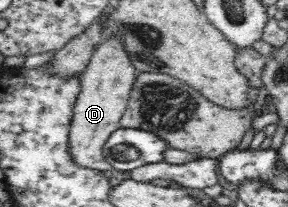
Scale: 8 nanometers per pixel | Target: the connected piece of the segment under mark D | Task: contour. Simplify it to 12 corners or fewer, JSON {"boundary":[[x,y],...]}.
{"boundary":[[114,36],[79,75],[68,152],[112,170],[103,147],[137,72]]}

